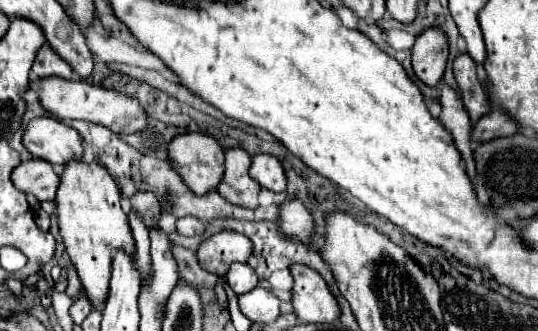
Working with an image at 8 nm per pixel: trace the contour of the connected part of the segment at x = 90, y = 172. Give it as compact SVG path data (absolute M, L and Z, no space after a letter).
M68 162L64 166L56 192L56 216L66 252L78 270L80 282L90 302L96 308L98 302L104 302L108 296L114 252L120 248L124 248L128 254L136 252L132 230L128 226L128 216L120 206L120 188L116 180L98 162Z

